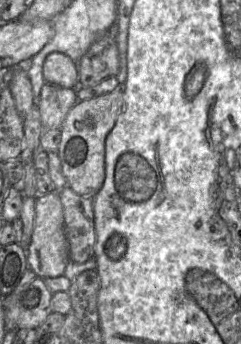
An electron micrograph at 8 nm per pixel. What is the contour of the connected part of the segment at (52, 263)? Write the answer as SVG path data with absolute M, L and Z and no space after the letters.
M58 191L36 198L34 230L27 247L27 262L28 267L38 277L55 278L64 275L69 262L69 254L64 229L63 206Z

